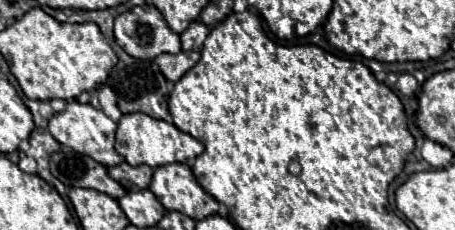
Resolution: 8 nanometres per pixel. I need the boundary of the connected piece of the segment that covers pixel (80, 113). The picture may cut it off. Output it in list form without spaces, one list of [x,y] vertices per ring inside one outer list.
[[[68,101],[66,109],[62,113],[56,113],[50,117],[50,133],[58,143],[74,149],[76,153],[88,155],[106,167],[112,167],[112,165],[118,165],[124,161],[114,149],[116,123],[102,109],[94,109],[90,103],[82,105],[78,101]]]

